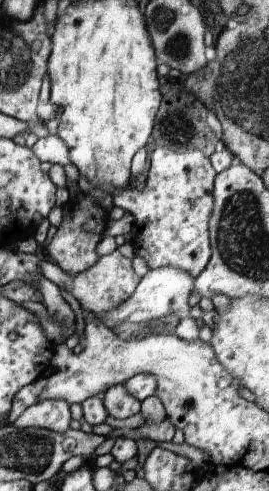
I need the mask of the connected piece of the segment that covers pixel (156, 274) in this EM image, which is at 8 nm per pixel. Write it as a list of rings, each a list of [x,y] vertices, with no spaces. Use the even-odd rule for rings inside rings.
[[[165,266],[150,269],[141,278],[137,289],[126,302],[123,302],[121,306],[114,310],[101,311],[101,315],[97,317],[101,318],[108,328],[122,321],[141,323],[159,320],[166,316],[177,316],[180,320],[189,318],[190,306],[187,300],[194,291],[194,281],[195,278],[188,271],[181,268]]]

